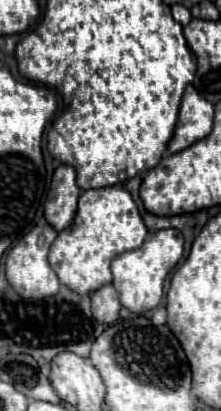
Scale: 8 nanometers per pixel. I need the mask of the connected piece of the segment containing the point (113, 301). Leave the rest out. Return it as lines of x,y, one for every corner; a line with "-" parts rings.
105,284
99,290
91,292
91,310
93,310
93,318
101,324
117,322
121,302
119,302
119,296
111,284

